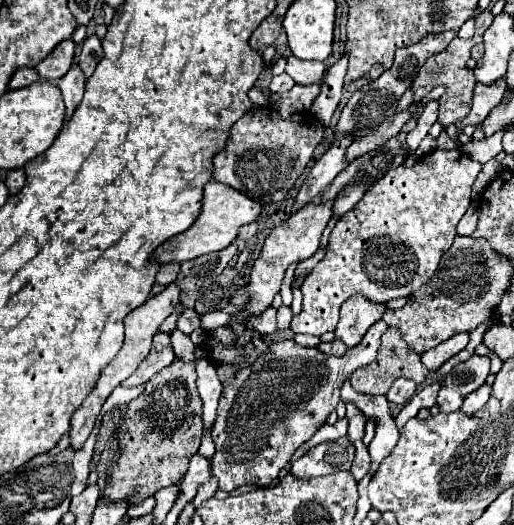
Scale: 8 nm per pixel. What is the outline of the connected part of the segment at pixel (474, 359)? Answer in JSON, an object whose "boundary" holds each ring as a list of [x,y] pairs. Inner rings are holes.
{"boundary":[[[472,355],[468,361],[458,363],[446,375],[442,389],[438,393],[438,407],[442,413],[452,413],[462,407],[466,395],[484,385],[490,373],[490,359]]]}

